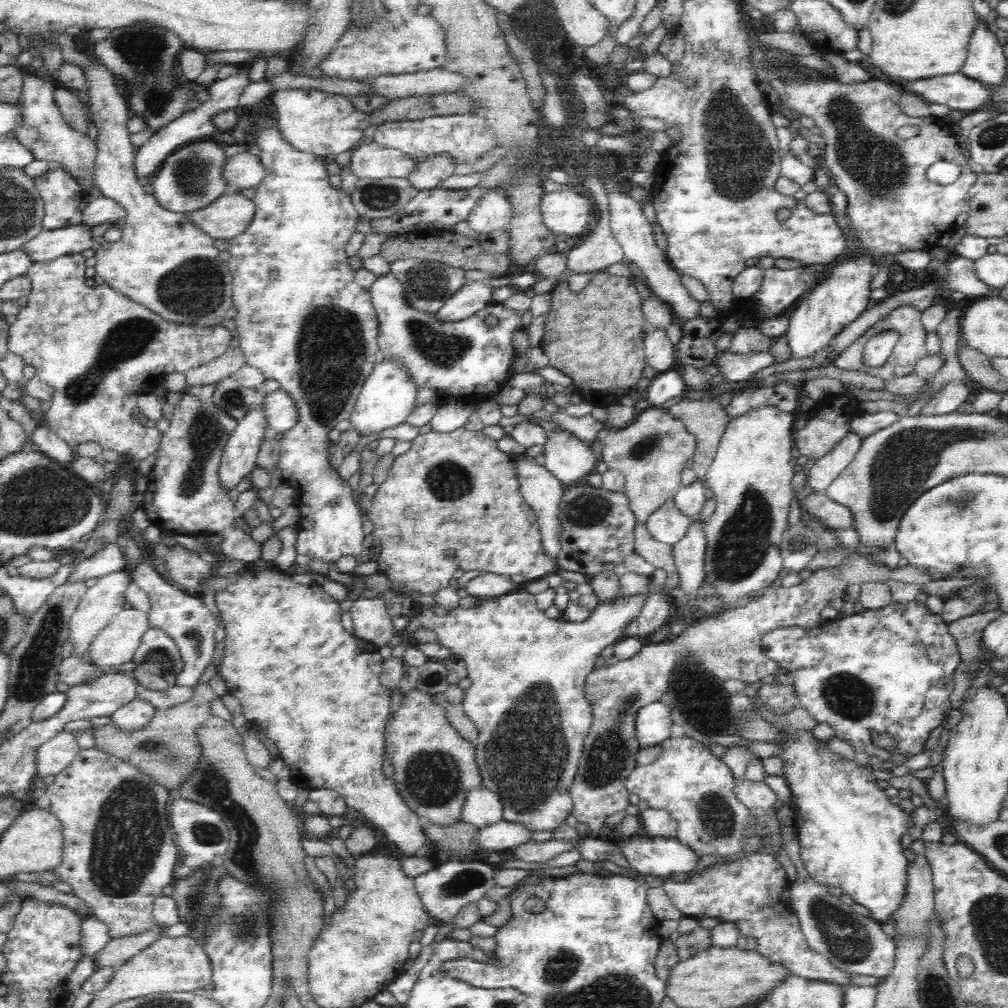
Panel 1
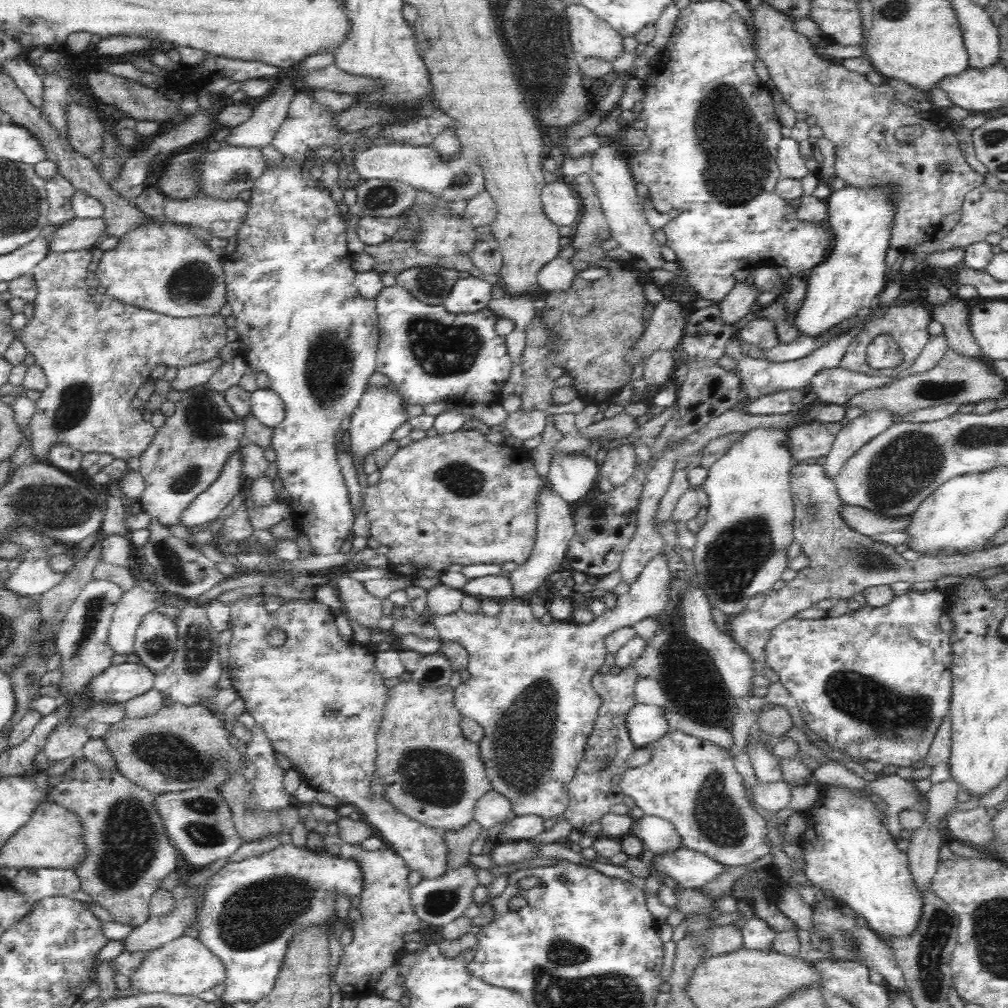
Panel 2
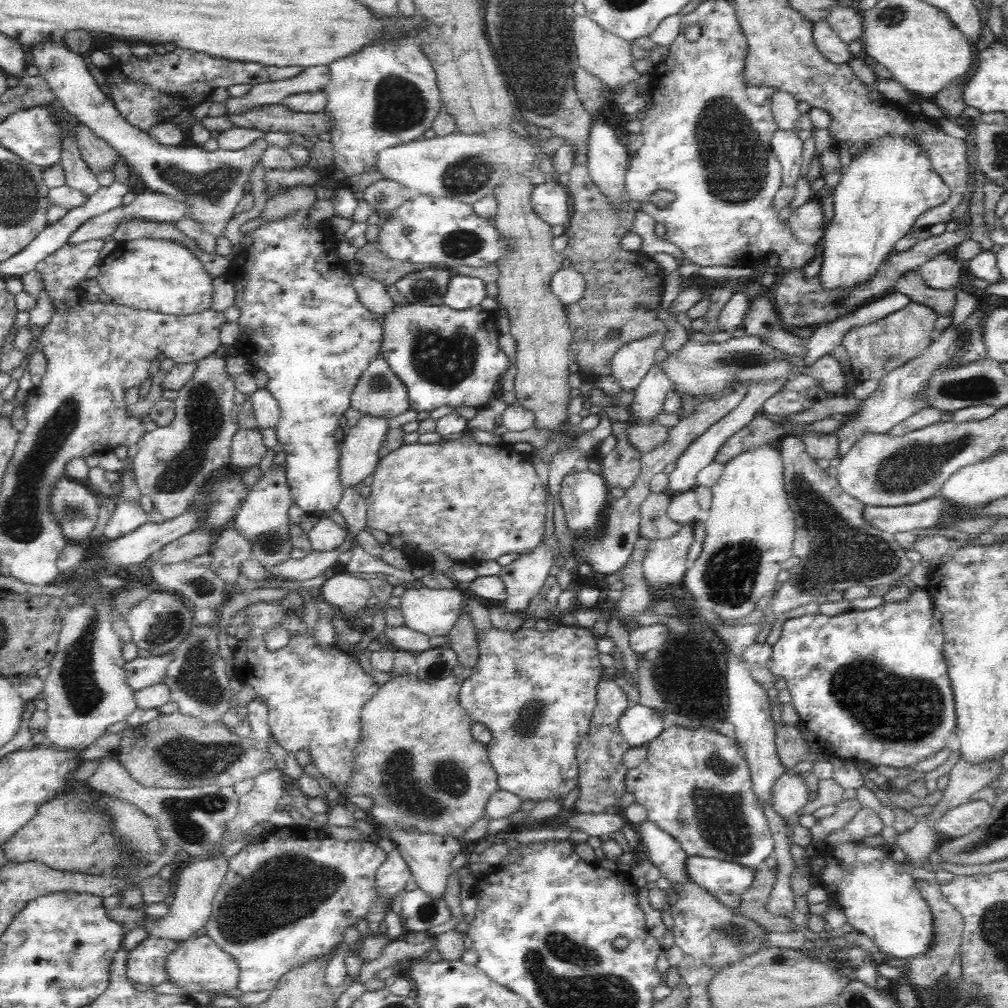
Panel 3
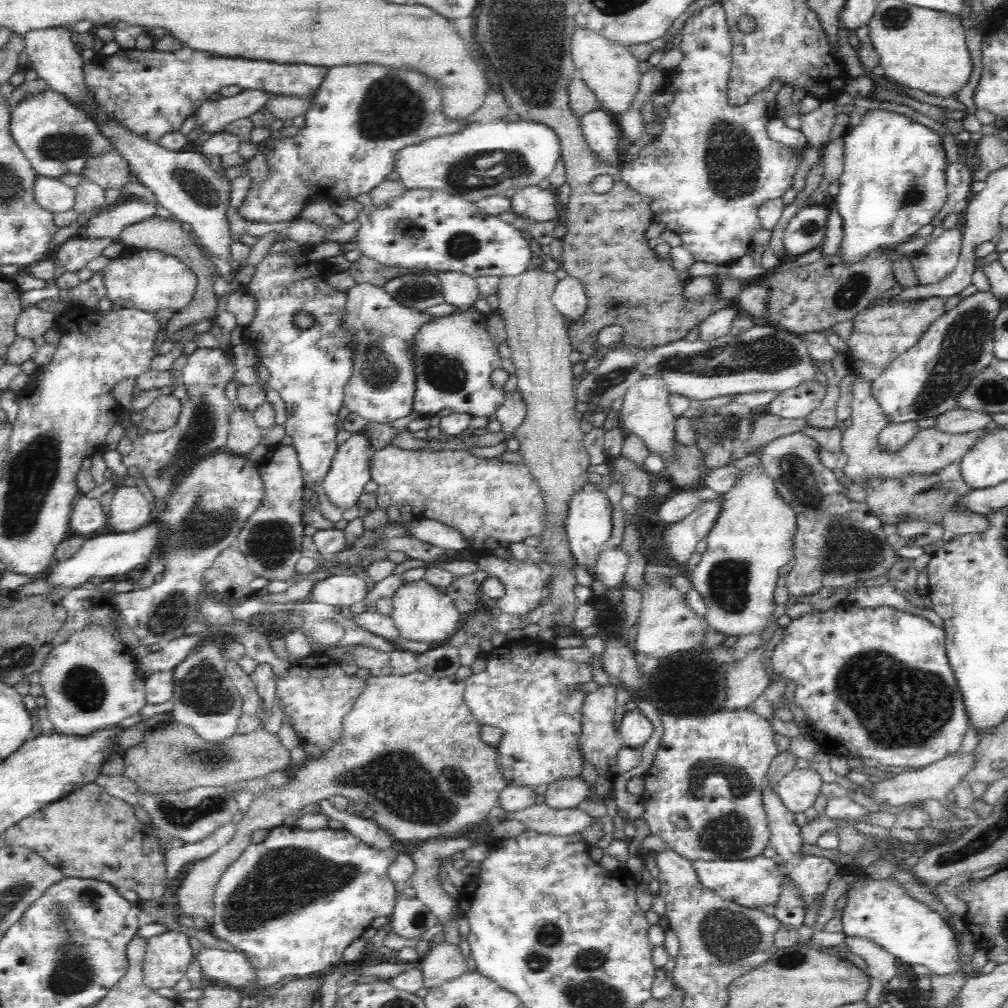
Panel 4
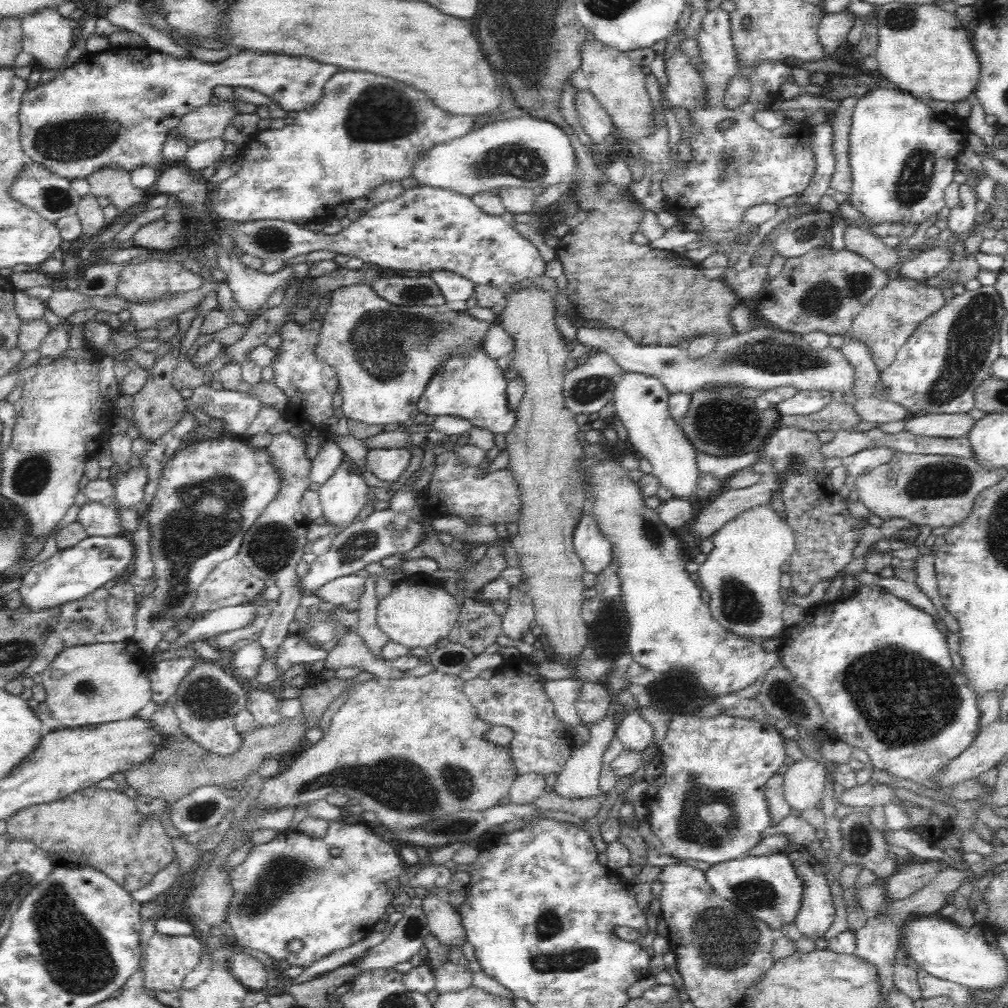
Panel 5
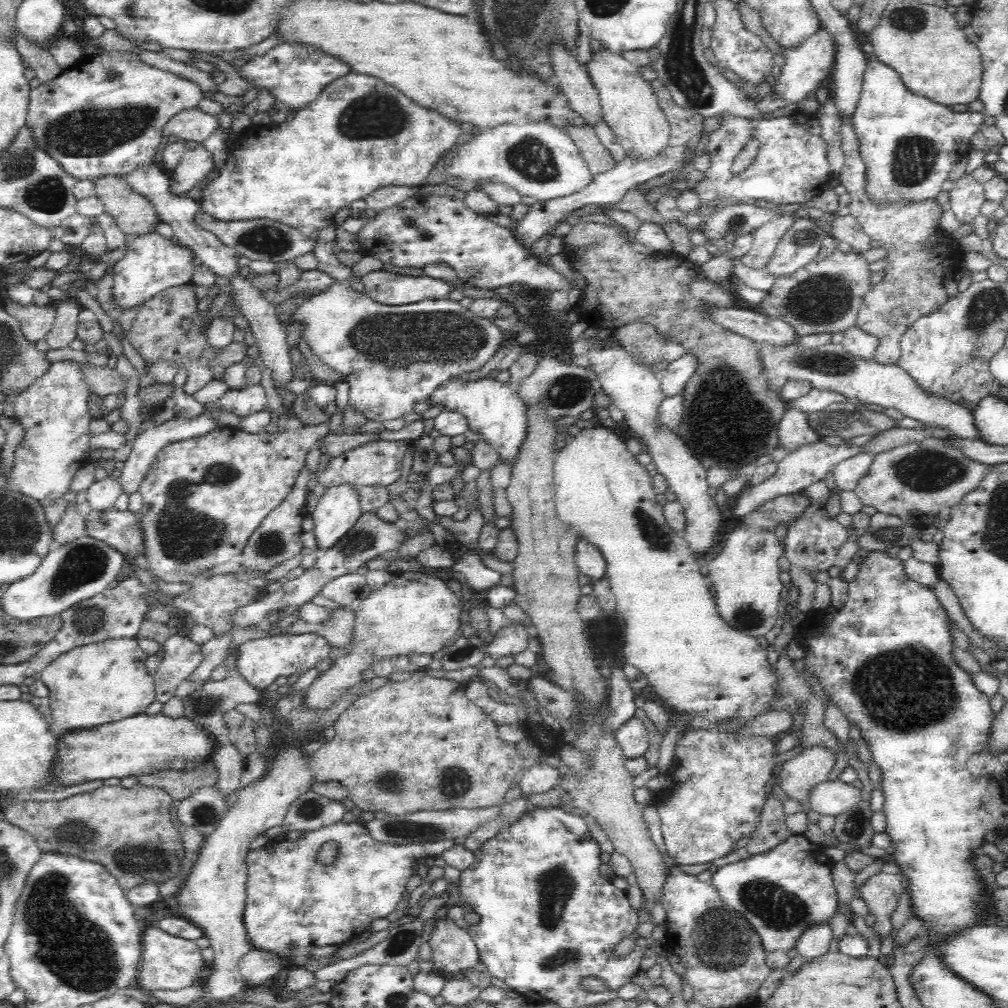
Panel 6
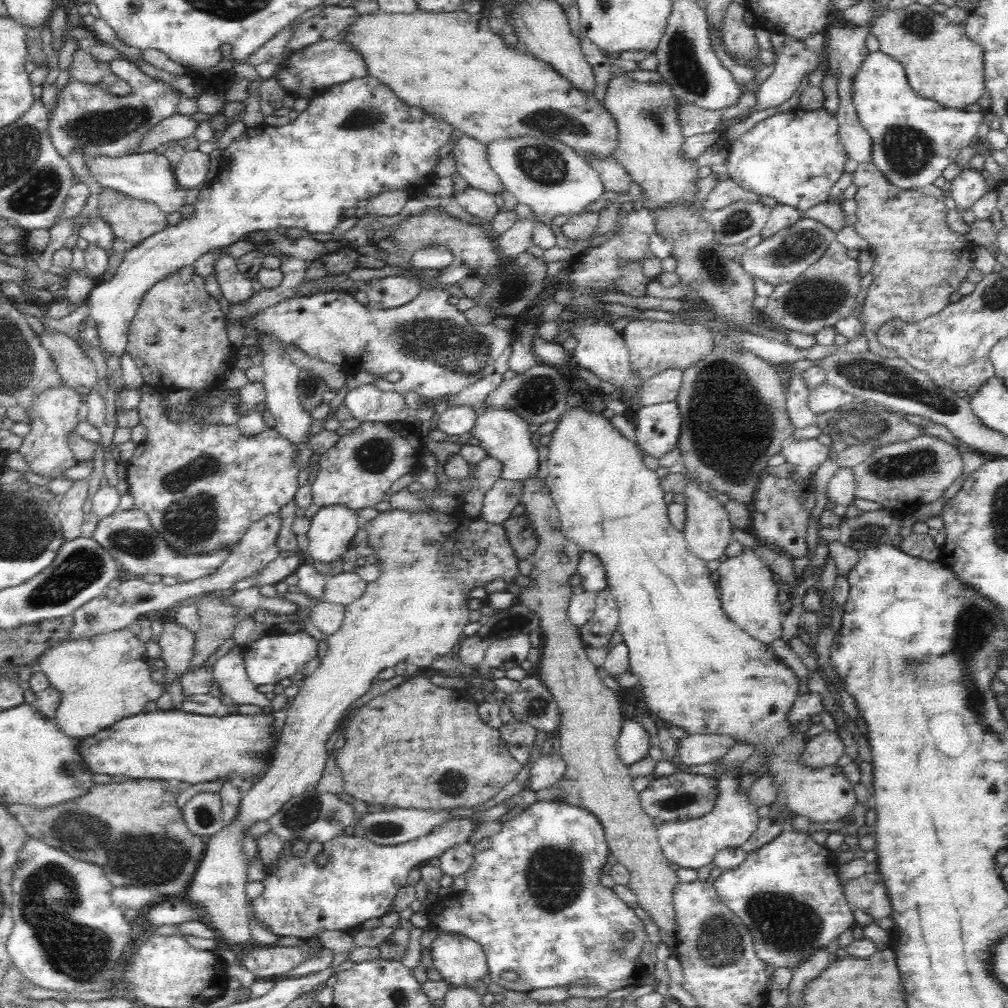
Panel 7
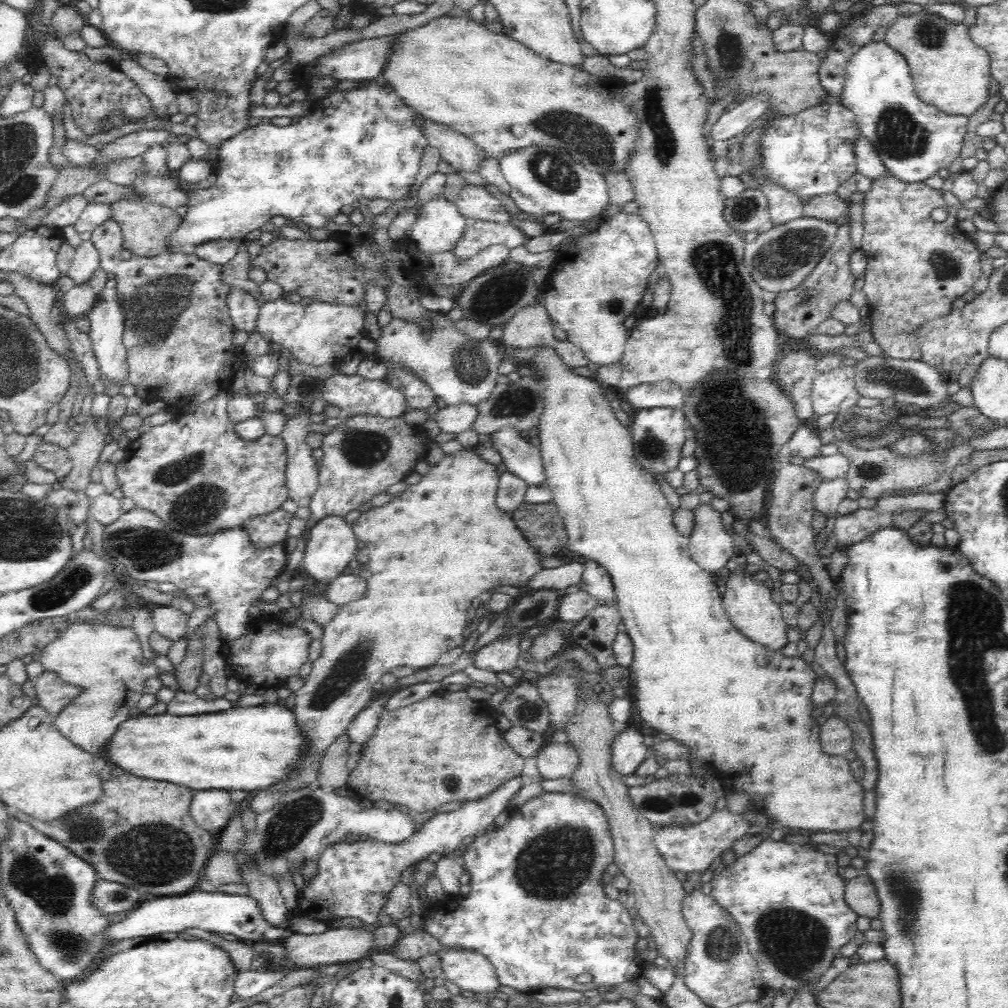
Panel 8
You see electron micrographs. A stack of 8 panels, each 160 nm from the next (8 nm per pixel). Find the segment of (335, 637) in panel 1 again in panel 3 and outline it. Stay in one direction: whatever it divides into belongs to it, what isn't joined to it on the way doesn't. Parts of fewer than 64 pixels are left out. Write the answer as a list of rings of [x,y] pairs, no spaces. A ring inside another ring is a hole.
[[[274,602],[256,603],[248,608],[246,621],[251,624],[251,633],[236,647],[233,664],[233,677],[250,685],[256,691],[256,697],[268,705],[268,723],[273,746],[286,752],[298,752],[308,749],[312,754],[312,763],[322,776],[326,776],[338,791],[344,790],[354,761],[354,748],[361,738],[361,713],[366,702],[379,690],[378,684],[370,679],[359,663],[348,652],[338,647],[316,646],[312,633],[304,633],[302,614],[288,613]],[[272,627],[282,627],[288,633],[288,644],[276,652],[270,652],[265,645],[264,633]],[[388,829],[385,836],[392,840],[402,853],[411,870],[411,876],[430,900],[442,899],[446,890],[447,880],[451,873],[450,862],[462,852],[460,840],[452,836],[438,836],[436,834],[419,834],[412,830]]]

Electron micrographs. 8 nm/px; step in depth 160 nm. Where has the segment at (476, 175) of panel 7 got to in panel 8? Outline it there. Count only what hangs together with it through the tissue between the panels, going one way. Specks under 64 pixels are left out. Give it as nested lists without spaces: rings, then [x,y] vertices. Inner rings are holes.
[[[418,116],[418,125],[422,129],[422,135],[430,146],[438,148],[441,160],[449,162],[455,170],[470,170],[476,172],[485,154],[466,135],[458,131],[424,119]]]

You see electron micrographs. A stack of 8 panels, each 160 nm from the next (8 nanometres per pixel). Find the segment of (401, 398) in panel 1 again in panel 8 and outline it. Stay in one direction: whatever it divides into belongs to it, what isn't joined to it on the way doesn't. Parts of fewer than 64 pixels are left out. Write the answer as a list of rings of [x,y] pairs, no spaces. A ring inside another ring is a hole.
[[[324,517],[314,526],[307,538],[303,561],[299,570],[306,573],[308,580],[328,586],[329,582],[348,571],[349,562],[356,558],[359,550],[358,545],[354,531],[350,529],[350,524],[344,521],[344,517]]]

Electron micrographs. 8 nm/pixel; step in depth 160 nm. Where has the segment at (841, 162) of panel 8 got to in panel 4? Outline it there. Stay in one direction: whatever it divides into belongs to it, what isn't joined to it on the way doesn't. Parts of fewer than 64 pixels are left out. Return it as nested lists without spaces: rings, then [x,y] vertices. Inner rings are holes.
[[[712,4],[712,6],[701,10],[700,14],[685,23],[680,35],[682,36],[682,40],[679,44],[679,48],[684,52],[684,58],[676,67],[677,74],[675,77],[664,81],[662,84],[664,92],[670,90],[675,92],[672,104],[668,105],[669,116],[664,123],[662,123],[663,131],[654,137],[652,146],[642,148],[636,160],[622,163],[620,166],[621,179],[626,182],[630,188],[642,194],[642,196],[650,198],[654,220],[663,222],[666,224],[668,230],[680,236],[683,248],[686,248],[686,250],[692,254],[695,262],[709,262],[726,268],[727,265],[738,261],[742,256],[746,255],[746,252],[749,252],[752,246],[750,238],[752,238],[756,230],[760,230],[761,227],[757,218],[758,206],[761,206],[765,200],[781,198],[781,196],[792,187],[792,180],[794,180],[794,175],[799,168],[799,154],[798,152],[793,152],[792,146],[786,146],[781,142],[772,140],[767,133],[766,126],[768,120],[777,114],[778,91],[784,86],[784,82],[779,78],[774,78],[771,86],[755,94],[746,104],[739,107],[730,106],[728,95],[726,95],[726,88],[731,66],[732,37],[730,36],[729,23],[727,22],[725,11],[721,4]]]

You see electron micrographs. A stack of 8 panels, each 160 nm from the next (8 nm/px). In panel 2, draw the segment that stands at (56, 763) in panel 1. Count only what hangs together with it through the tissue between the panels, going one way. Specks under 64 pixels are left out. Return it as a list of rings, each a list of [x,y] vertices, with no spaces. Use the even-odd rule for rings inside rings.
[[[93,578],[90,582],[86,583],[86,586],[83,586],[80,594],[78,594],[76,600],[66,610],[64,618],[62,618],[60,628],[55,637],[56,650],[60,655],[60,680],[56,682],[56,691],[60,691],[61,695],[58,697],[58,704],[60,706],[67,706],[71,710],[71,714],[69,715],[71,720],[68,723],[60,724],[54,730],[54,733],[50,734],[46,745],[43,746],[44,754],[50,762],[59,762],[72,756],[80,757],[83,755],[85,746],[92,740],[90,733],[88,733],[92,724],[100,722],[114,725],[126,718],[126,707],[124,707],[124,703],[98,701],[98,699],[92,697],[92,692],[90,692],[90,681],[93,681],[99,674],[102,674],[109,666],[114,665],[112,664],[112,658],[114,658],[115,652],[109,645],[109,628],[112,622],[114,608],[116,608],[122,592],[120,587],[115,583]]]

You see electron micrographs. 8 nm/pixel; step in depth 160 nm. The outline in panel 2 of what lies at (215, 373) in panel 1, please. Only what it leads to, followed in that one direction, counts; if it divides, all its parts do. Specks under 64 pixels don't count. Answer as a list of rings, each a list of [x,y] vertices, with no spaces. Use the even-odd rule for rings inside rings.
[[[221,355],[207,362],[195,363],[179,368],[176,376],[174,376],[174,380],[170,382],[171,388],[182,393],[190,387],[205,384],[212,374],[222,366],[226,358],[225,355]]]

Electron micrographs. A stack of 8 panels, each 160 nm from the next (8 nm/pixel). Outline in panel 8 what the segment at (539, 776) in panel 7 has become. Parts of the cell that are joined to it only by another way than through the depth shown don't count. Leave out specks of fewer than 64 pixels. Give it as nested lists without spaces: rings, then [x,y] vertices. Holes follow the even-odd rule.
[[[547,742],[537,758],[540,775],[546,779],[571,777],[580,766],[580,753],[568,743]]]

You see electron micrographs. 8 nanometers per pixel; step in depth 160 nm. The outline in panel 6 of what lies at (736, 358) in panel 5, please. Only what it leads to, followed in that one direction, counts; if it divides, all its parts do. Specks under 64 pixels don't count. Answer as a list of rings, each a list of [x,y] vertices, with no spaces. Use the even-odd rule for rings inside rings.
[[[833,343],[818,349],[801,348],[799,344],[782,347],[763,344],[759,348],[765,373],[769,378],[787,376],[790,379],[807,380],[813,388],[844,395],[851,401],[896,409],[899,417],[906,416],[912,420],[920,420],[929,427],[944,429],[952,438],[985,442],[974,422],[971,409],[962,407],[941,394],[926,392],[918,381],[897,364],[883,365],[873,359],[859,358],[848,353],[841,344]]]

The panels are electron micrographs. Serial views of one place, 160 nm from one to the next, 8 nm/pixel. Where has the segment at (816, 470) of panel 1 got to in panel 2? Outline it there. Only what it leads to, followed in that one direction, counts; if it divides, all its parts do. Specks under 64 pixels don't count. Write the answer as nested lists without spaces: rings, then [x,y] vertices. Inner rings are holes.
[[[876,408],[860,414],[847,425],[841,426],[831,451],[826,456],[826,463],[823,464],[826,474],[834,478],[851,456],[854,456],[867,442],[892,427],[897,422],[898,416],[900,414],[890,412],[886,408]]]

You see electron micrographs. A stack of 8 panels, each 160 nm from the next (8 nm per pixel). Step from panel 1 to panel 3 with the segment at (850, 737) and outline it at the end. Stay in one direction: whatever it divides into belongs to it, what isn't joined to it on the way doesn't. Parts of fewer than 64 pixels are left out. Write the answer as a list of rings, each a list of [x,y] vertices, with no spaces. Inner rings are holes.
[[[925,587],[915,588],[915,591],[902,602],[888,602],[885,605],[877,606],[872,610],[847,609],[840,614],[806,614],[800,617],[790,618],[783,624],[782,634],[777,643],[773,645],[773,653],[766,665],[767,669],[776,678],[785,678],[788,684],[788,691],[791,692],[791,701],[800,714],[801,723],[806,730],[810,730],[820,740],[822,750],[836,754],[842,759],[848,759],[857,763],[864,762],[866,752],[864,744],[866,740],[882,744],[882,752],[900,752],[903,756],[916,756],[916,762],[921,762],[942,752],[948,748],[948,742],[952,734],[957,734],[958,716],[956,715],[956,702],[954,692],[949,679],[947,662],[943,653],[943,628],[941,622],[932,615],[934,601]]]

